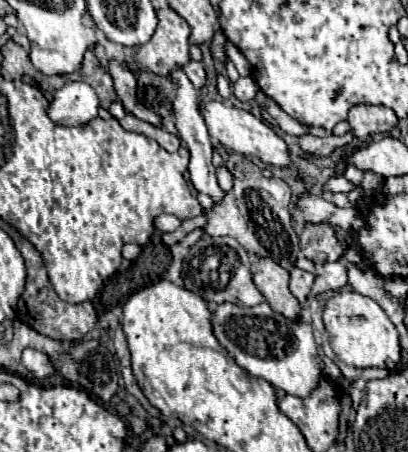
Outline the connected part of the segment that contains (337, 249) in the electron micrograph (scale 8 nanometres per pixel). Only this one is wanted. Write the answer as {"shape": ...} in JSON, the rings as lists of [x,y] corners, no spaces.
{"shape":[[[306,224],[300,236],[302,254],[314,264],[336,262],[346,248],[334,240],[334,230],[330,224]]]}

